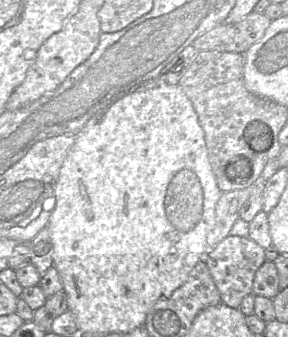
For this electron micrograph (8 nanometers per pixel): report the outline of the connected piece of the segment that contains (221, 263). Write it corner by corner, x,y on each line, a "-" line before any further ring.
228,235
214,248
208,249
205,262
220,293
221,303
238,309
244,297
252,294
255,273
265,261
265,249
249,237

